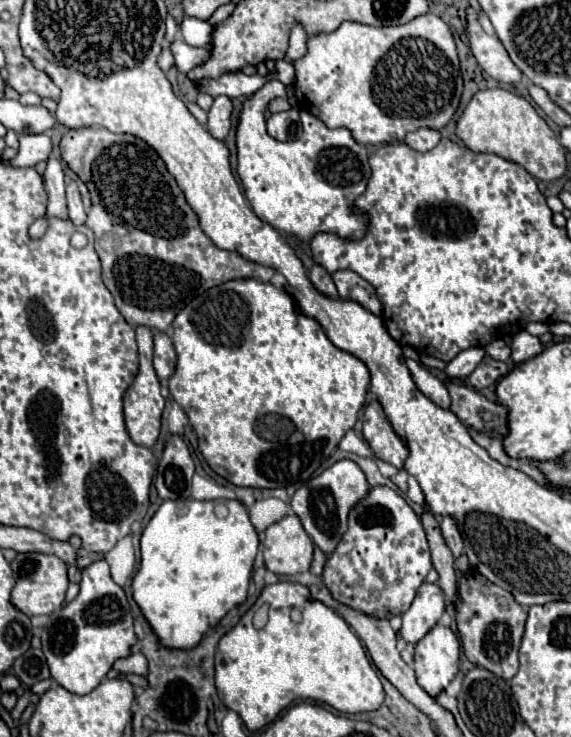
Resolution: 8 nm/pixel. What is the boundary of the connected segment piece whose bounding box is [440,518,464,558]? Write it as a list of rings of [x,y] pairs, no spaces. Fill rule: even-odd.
[[[444,518],[440,528],[442,528],[442,536],[444,536],[448,548],[452,550],[452,556],[460,558],[464,554],[464,550],[462,550],[462,536],[460,536],[460,532],[456,528],[456,522],[452,518]]]

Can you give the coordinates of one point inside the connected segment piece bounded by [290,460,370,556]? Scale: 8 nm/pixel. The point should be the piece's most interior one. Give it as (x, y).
(322, 505)

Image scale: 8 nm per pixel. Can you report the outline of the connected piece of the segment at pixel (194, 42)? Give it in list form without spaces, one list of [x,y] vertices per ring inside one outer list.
[[[186,16],[184,22],[182,22],[182,26],[180,26],[180,30],[182,30],[184,42],[188,46],[212,50],[212,32],[214,32],[214,28],[208,22]]]

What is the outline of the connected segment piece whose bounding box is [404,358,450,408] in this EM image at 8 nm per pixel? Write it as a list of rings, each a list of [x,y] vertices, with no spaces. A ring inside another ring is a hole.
[[[404,358],[404,362],[406,366],[410,368],[410,374],[412,374],[412,378],[414,378],[418,390],[420,390],[426,398],[430,398],[434,404],[438,404],[438,406],[442,406],[442,408],[448,408],[448,406],[450,406],[450,396],[448,396],[446,386],[444,386],[434,374],[430,374],[420,362],[407,358]]]

